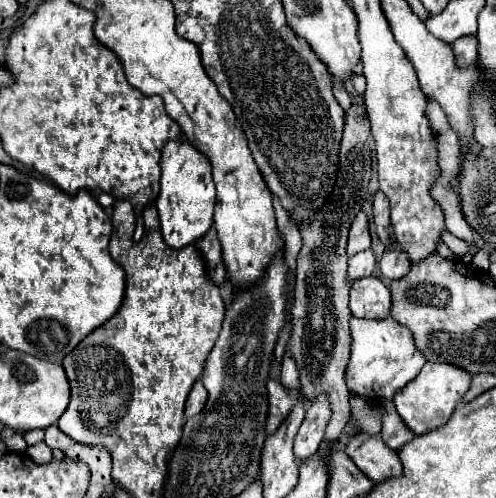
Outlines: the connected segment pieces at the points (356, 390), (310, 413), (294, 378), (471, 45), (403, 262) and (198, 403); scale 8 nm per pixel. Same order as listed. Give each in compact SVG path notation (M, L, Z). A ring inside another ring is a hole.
M390 316L386 320L350 320L350 360L346 366L346 384L350 388L350 394L376 394L382 400L394 398L394 394L404 388L410 380L418 376L418 372L424 366L424 356L418 352L412 332L392 320ZM358 366L374 366L372 370L362 370Z
M320 396L314 404L308 404L304 422L294 438L294 454L298 460L310 458L320 448L328 420L330 420L330 406L326 396Z
M290 358L282 360L282 378L280 378L280 382L286 384L286 388L298 388L298 370L296 370L294 360L290 360Z
M462 36L452 44L458 68L468 68L476 62L476 56L478 56L476 46L478 46L478 42L474 36Z
M388 250L380 258L380 270L390 280L400 280L410 272L410 268L412 268L412 262L408 254L402 250Z
M198 380L198 382L192 386L190 396L188 396L188 400L186 400L186 410L184 410L186 418L190 418L190 416L202 412L204 404L206 404L206 398L208 398L208 392L206 392L202 380Z

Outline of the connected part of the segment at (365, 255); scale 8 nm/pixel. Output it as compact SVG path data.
M364 250L350 258L348 276L350 276L350 280L358 280L364 276L370 276L374 272L374 268L376 268L376 254L372 250Z

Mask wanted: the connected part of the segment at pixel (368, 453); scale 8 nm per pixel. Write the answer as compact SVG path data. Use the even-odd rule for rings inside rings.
M358 434L350 438L350 442L346 444L346 454L374 482L402 476L402 464L398 454L390 450L378 434Z

